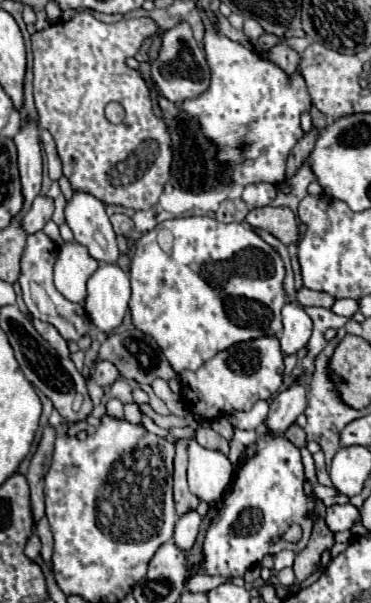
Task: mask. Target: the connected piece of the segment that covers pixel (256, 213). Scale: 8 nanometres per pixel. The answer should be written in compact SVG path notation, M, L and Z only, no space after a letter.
M261 207L251 209L243 221L245 225L251 225L255 229L269 231L285 245L293 245L299 241L299 229L295 215L289 207Z

